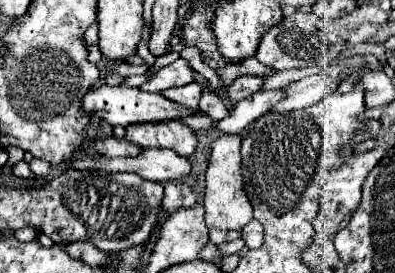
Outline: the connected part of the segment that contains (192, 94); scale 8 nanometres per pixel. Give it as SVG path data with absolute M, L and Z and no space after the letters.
M188 83L184 87L170 87L170 91L162 91L162 95L178 105L190 107L194 113L198 111L198 101L202 95L202 87L198 83Z

